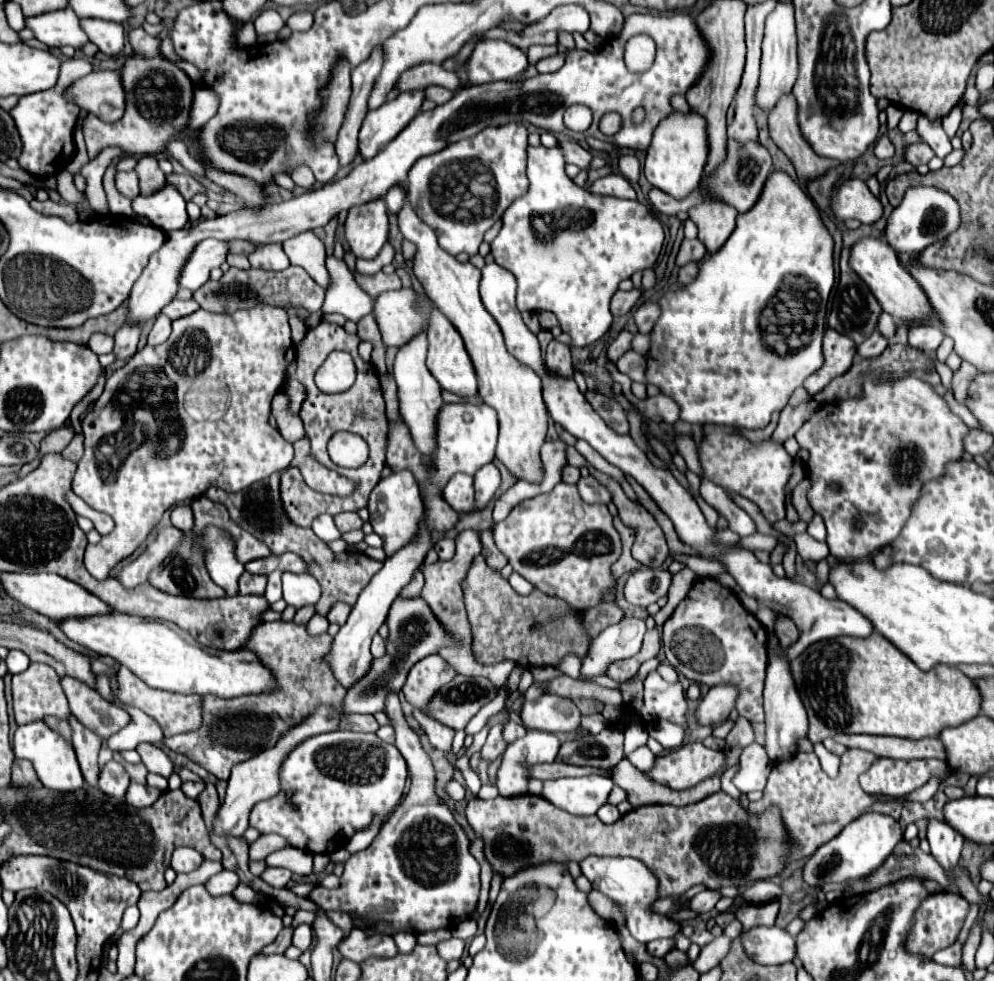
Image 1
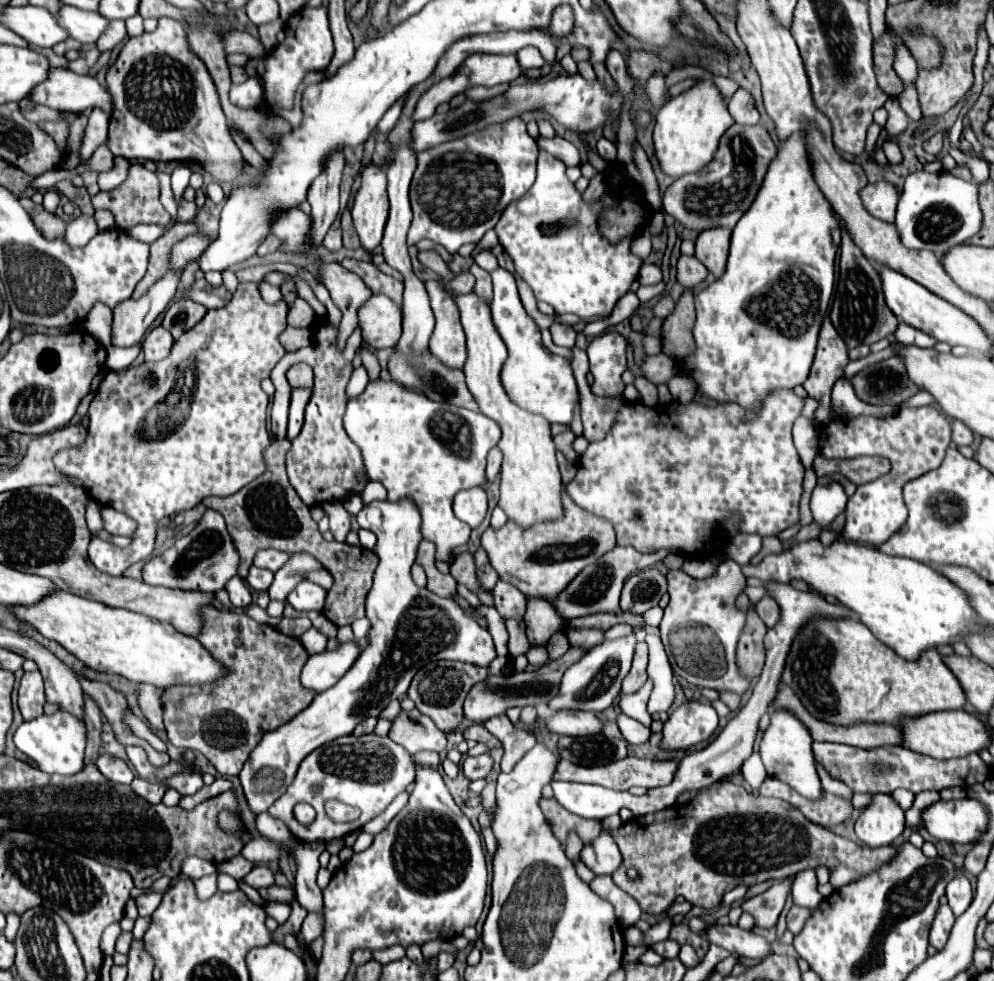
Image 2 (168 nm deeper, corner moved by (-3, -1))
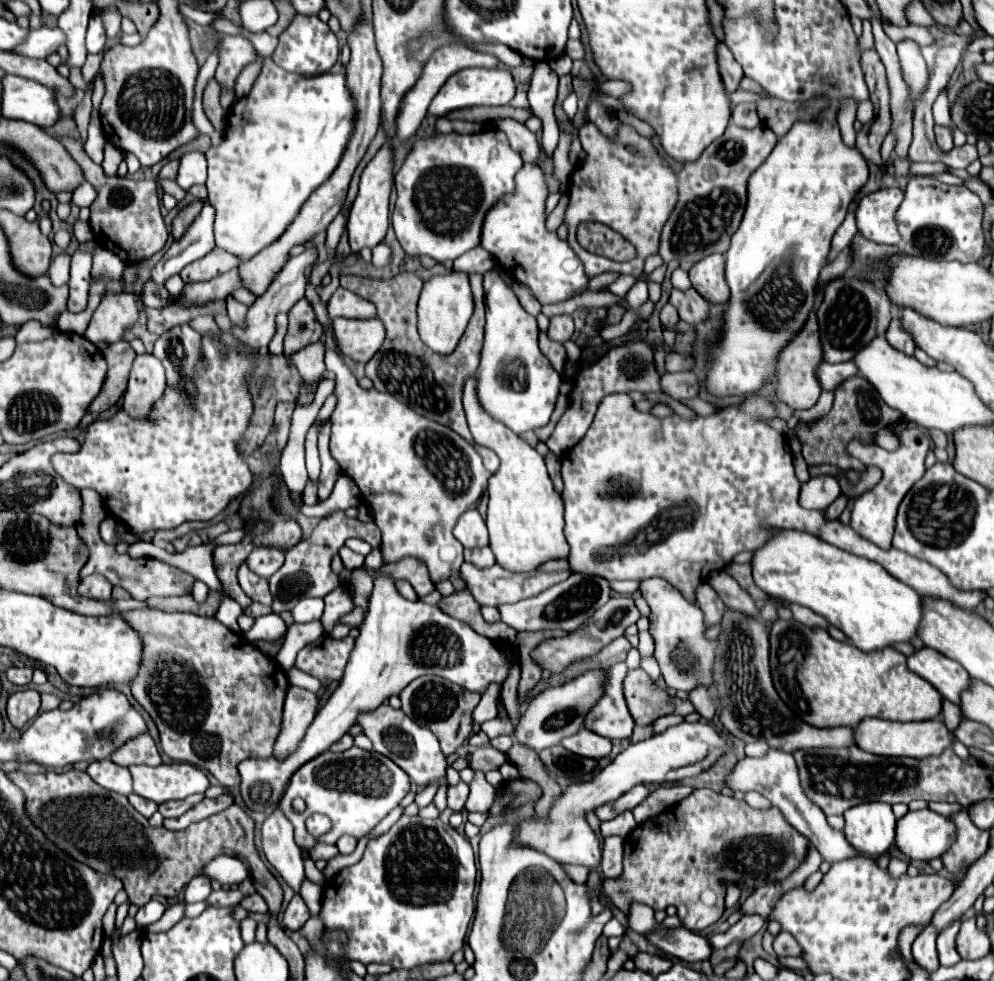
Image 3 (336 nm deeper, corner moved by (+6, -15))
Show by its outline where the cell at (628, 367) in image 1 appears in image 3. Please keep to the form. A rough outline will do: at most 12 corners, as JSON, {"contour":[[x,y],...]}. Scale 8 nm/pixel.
{"contour":[[693,372],[661,376],[667,396],[697,398],[699,378]]}

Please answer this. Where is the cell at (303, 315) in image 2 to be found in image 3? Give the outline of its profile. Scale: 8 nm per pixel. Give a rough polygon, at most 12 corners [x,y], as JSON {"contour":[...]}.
{"contour":[[307,298],[289,310],[285,356],[323,334]]}

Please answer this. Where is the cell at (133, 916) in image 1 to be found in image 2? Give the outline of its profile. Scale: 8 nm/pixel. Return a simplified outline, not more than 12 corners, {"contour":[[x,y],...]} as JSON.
{"contour":[[160,894],[136,898],[140,916],[150,916],[158,908]]}

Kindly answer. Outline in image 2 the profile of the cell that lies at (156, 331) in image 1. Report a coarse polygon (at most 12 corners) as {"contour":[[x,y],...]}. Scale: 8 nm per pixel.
{"contour":[[156,326],[142,342],[146,362],[170,354],[174,338]]}

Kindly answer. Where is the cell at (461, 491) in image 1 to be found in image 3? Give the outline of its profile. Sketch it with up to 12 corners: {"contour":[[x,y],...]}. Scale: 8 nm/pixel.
{"contour":[[477,510],[459,518],[453,534],[465,548],[489,546],[485,520]]}

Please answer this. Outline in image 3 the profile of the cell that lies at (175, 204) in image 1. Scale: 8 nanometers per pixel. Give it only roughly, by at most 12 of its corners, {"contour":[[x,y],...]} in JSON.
{"contour":[[201,152],[181,158],[177,182],[183,190],[207,180]]}

